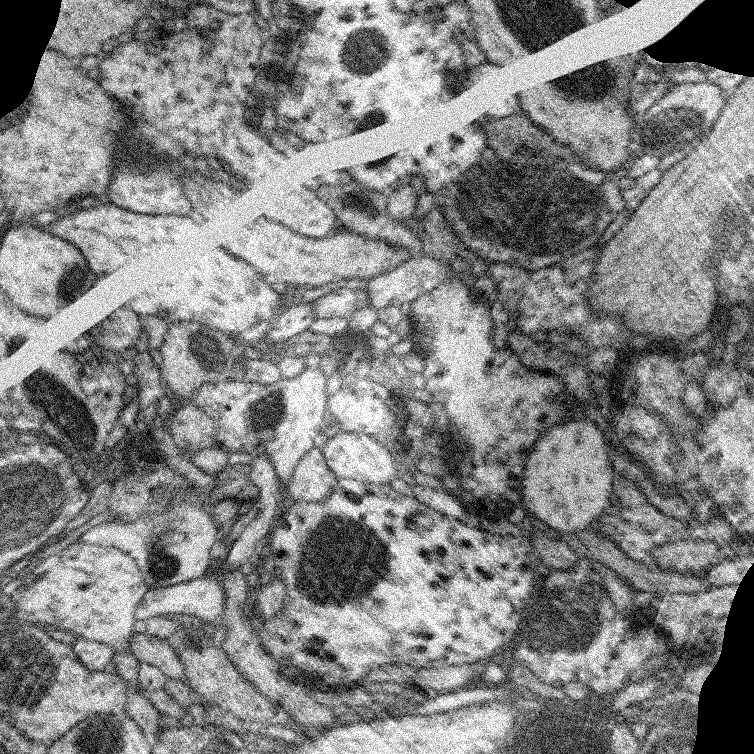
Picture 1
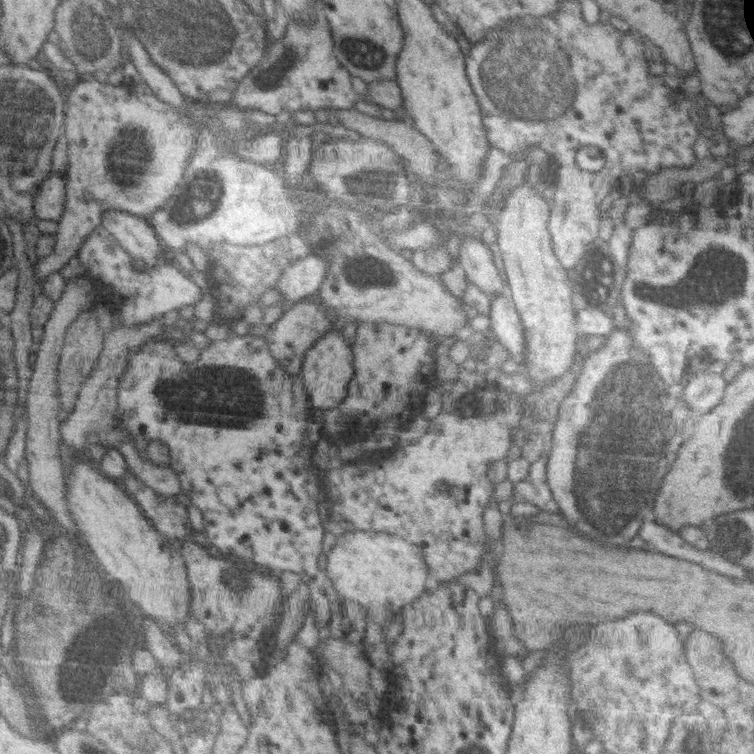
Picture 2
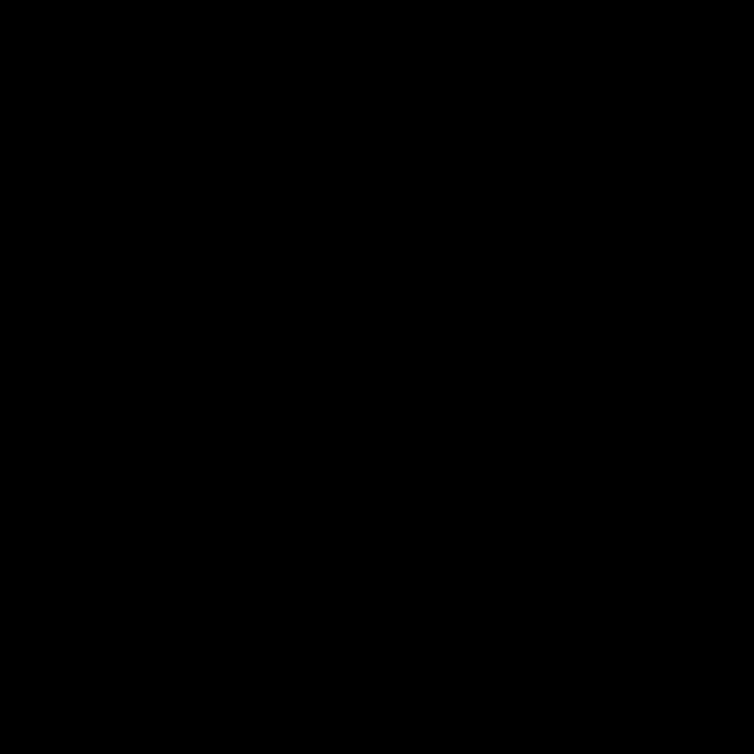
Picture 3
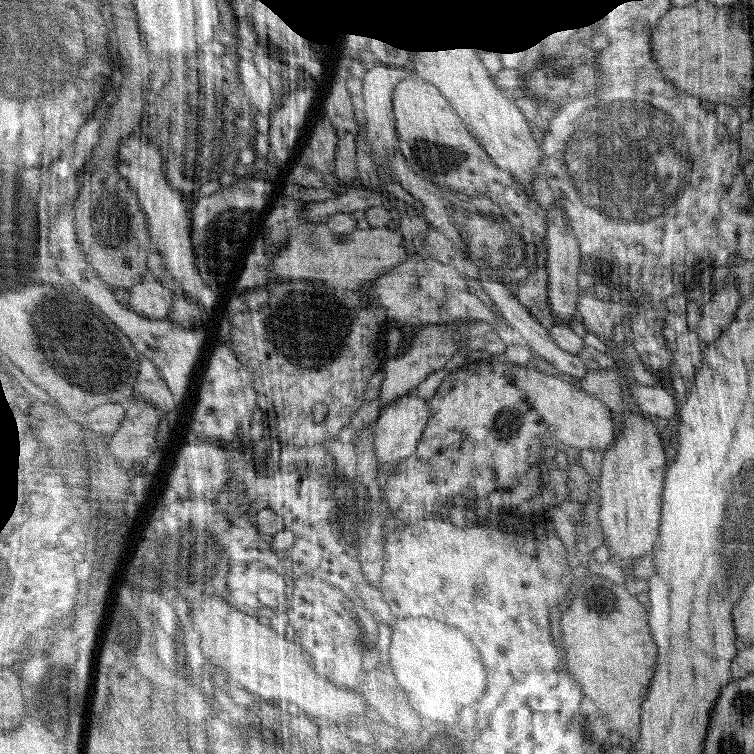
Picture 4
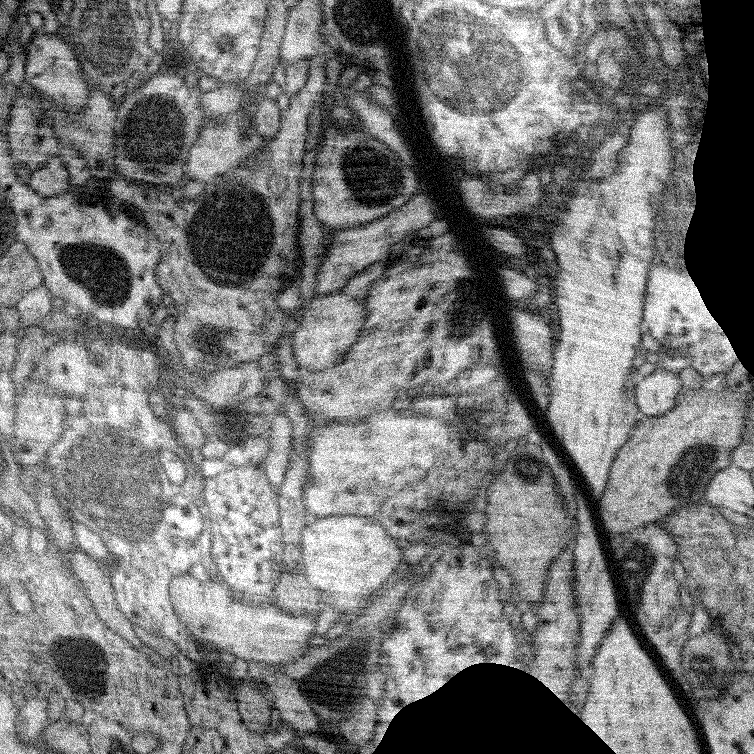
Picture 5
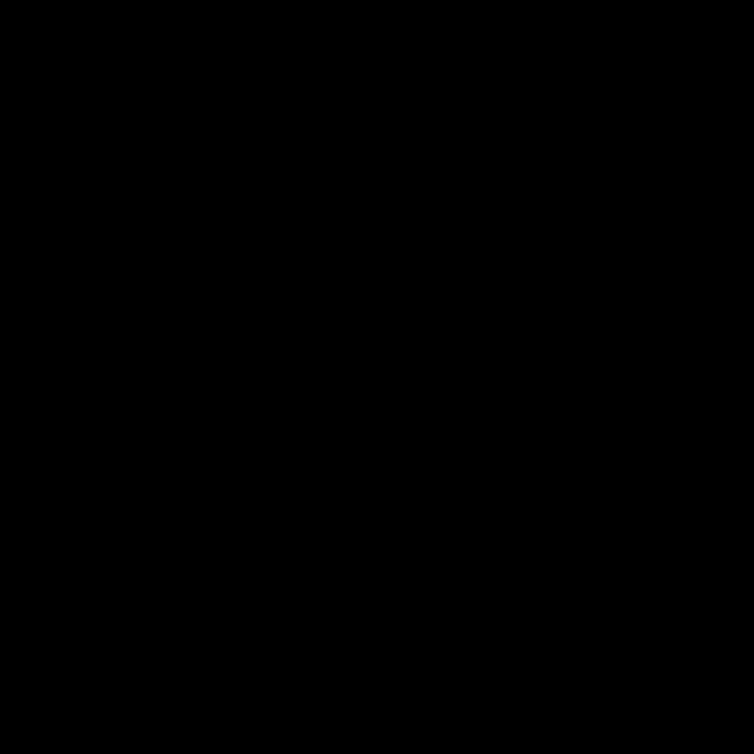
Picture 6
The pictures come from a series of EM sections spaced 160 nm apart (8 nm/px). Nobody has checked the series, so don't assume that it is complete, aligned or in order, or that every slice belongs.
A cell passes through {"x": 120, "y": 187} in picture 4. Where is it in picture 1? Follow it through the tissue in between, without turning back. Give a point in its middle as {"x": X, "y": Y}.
{"x": 15, "y": 670}

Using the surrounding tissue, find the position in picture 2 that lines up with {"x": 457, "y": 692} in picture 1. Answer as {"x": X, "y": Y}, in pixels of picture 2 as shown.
{"x": 148, "y": 505}

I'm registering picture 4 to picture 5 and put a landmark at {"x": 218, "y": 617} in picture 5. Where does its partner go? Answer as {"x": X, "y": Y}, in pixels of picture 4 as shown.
{"x": 285, "y": 673}

